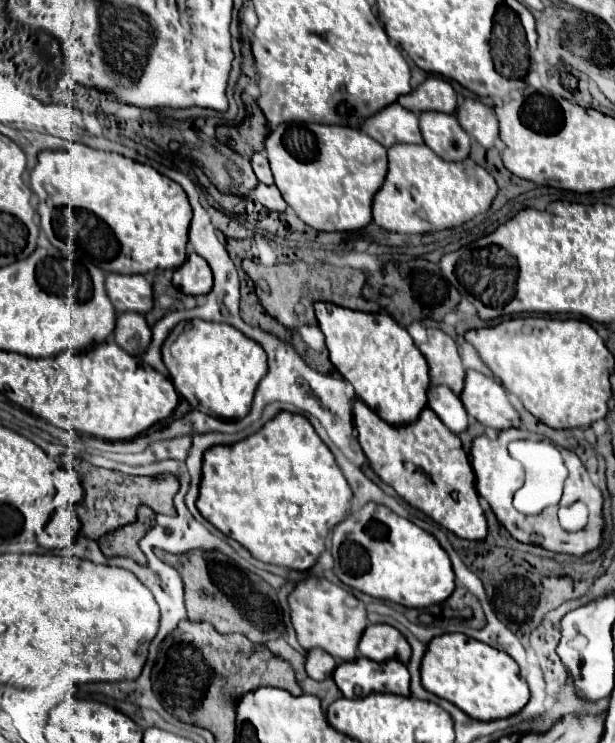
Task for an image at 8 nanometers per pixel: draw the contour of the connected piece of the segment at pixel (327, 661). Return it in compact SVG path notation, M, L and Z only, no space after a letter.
M313 648L307 652L307 664L305 670L313 680L325 680L327 676L331 676L335 668L335 658L327 652L323 652L321 648Z

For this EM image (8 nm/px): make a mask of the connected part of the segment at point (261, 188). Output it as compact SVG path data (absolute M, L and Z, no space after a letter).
M257 184L257 188L253 190L253 198L257 202L261 202L265 208L275 210L275 212L283 212L287 208L285 200L281 198L281 192L275 186L267 186L267 184Z

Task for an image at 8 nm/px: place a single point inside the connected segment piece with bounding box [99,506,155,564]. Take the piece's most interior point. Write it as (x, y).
(124, 541)

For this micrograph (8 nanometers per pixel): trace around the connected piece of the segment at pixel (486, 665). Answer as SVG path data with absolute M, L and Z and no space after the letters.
M443 634L427 644L421 662L421 684L431 694L449 700L477 720L507 718L529 702L529 688L517 664L505 652L489 648L465 634Z

